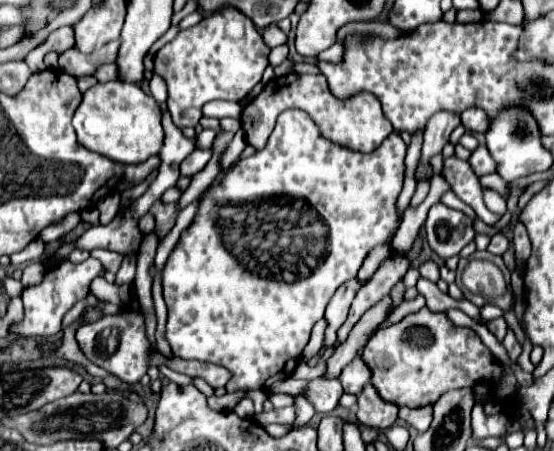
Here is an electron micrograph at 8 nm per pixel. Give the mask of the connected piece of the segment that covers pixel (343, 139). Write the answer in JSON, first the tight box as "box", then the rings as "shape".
{"box":[241,74,393,152],"shape":[[[287,74],[281,78],[273,78],[257,98],[253,98],[251,102],[245,104],[245,108],[241,112],[241,128],[245,132],[247,144],[253,146],[255,150],[263,150],[269,134],[275,128],[277,116],[289,108],[299,108],[299,110],[307,112],[309,118],[319,128],[319,132],[323,134],[323,138],[327,138],[329,142],[347,146],[349,150],[357,150],[357,152],[373,152],[393,132],[393,126],[385,118],[385,114],[381,110],[381,102],[375,94],[359,92],[355,96],[339,100],[331,94],[323,74],[319,74],[319,76]]]}

